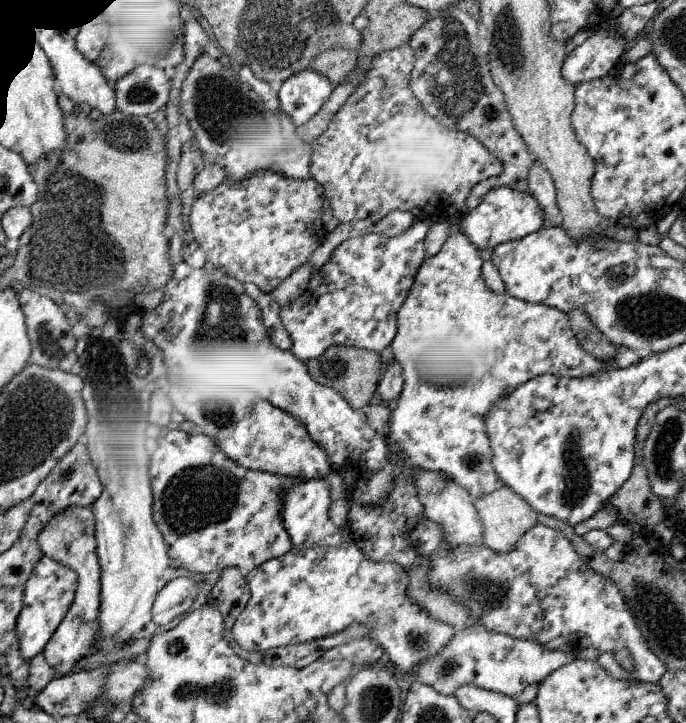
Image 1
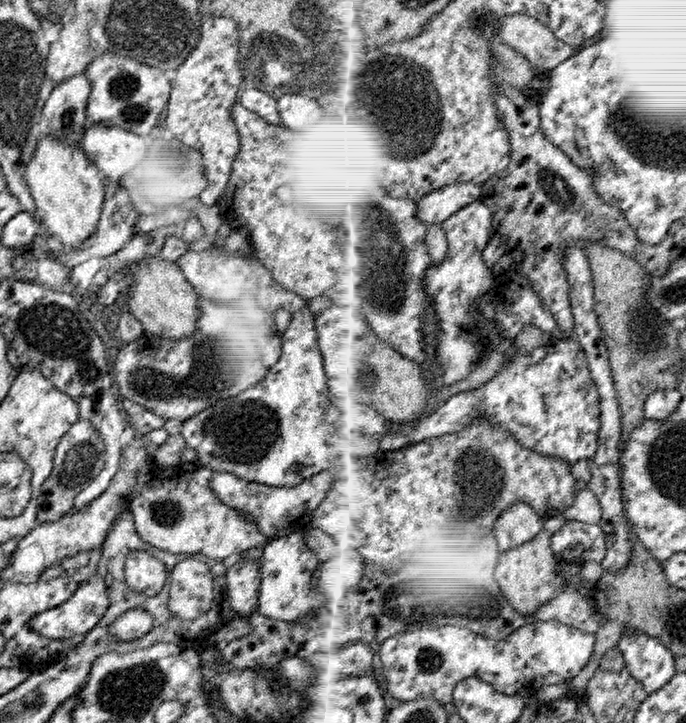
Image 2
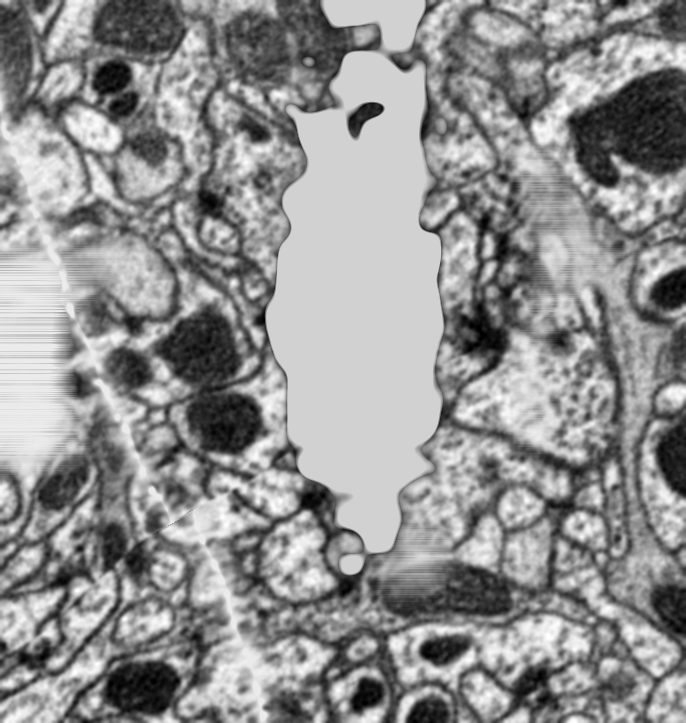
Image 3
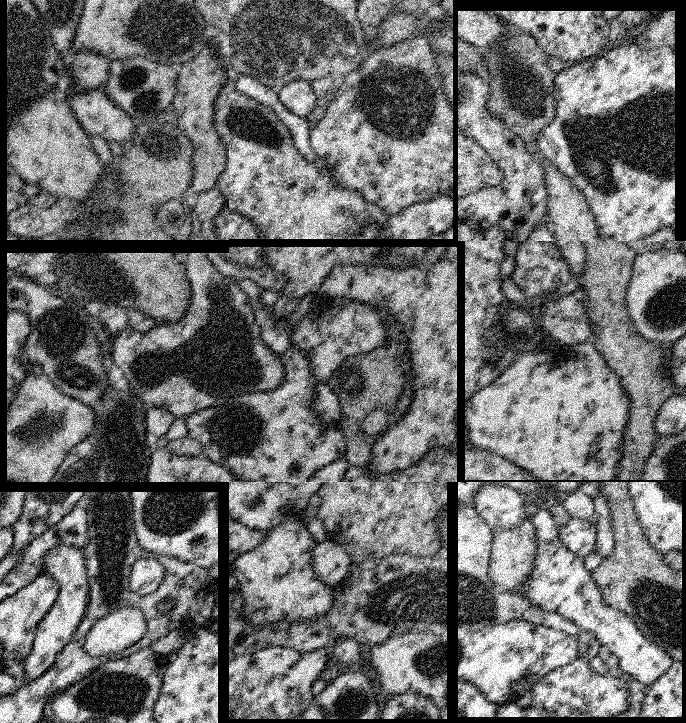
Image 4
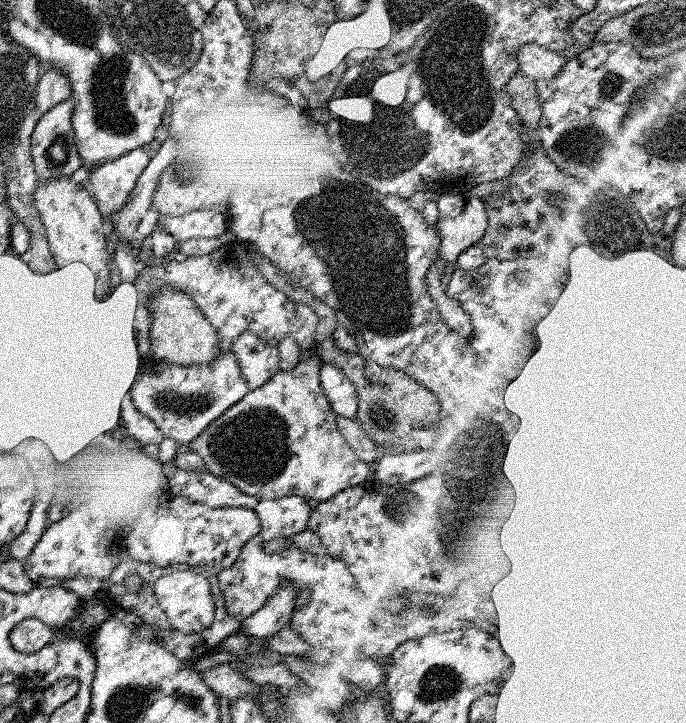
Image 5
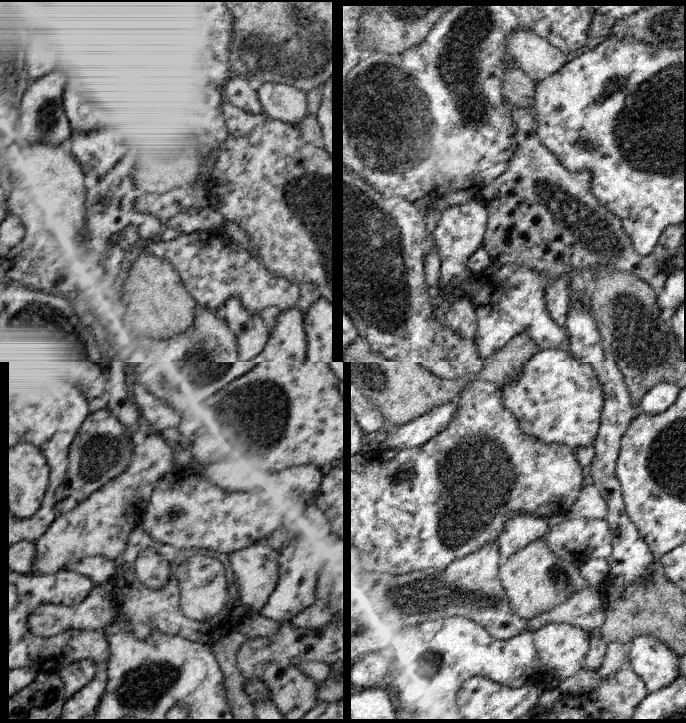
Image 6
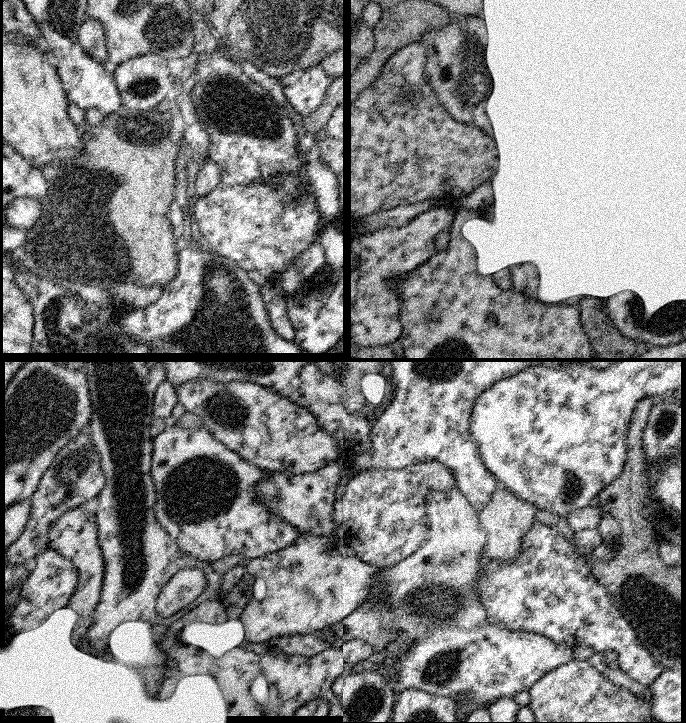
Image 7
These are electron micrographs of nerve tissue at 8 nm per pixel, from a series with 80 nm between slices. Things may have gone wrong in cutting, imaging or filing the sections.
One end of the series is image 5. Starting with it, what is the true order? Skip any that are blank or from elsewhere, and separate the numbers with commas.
5, 6, 2, 3, 4, 7, 1

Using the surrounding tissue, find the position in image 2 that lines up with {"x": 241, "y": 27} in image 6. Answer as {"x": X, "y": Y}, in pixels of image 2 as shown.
{"x": 257, "y": 38}

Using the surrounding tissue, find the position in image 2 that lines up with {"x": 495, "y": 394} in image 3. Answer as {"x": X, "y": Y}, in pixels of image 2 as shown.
{"x": 488, "y": 403}

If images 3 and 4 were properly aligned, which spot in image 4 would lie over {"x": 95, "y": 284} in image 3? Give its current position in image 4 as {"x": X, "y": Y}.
{"x": 116, "y": 298}

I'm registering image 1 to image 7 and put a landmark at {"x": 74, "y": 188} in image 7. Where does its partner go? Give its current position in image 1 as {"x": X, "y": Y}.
{"x": 72, "y": 197}

